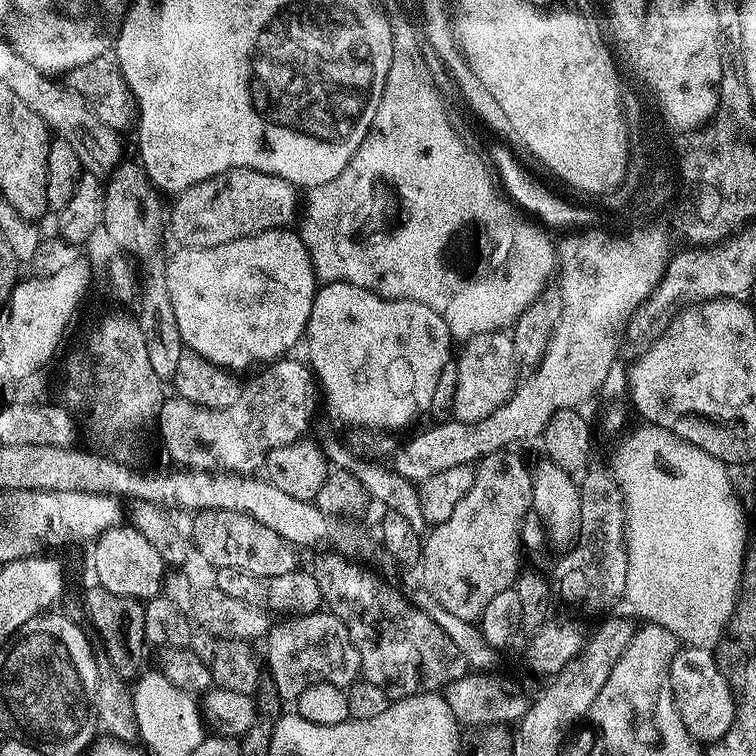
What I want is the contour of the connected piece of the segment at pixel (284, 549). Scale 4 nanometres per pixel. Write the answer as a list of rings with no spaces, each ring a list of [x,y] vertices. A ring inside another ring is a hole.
[[[205,508],[203,512],[195,513],[191,520],[190,540],[194,545],[195,555],[200,555],[206,563],[212,564],[213,569],[246,570],[246,574],[259,576],[290,574],[297,571],[297,549],[269,527],[262,526],[245,513]]]

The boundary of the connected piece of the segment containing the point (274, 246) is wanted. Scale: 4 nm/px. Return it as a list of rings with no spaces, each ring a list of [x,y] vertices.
[[[291,227],[275,228],[274,230],[266,230],[253,236],[247,236],[246,238],[238,238],[234,242],[226,242],[222,246],[214,246],[213,248],[177,247],[175,251],[176,253],[169,258],[168,265],[163,265],[162,271],[166,278],[166,290],[170,290],[170,302],[174,308],[174,322],[178,324],[180,342],[189,353],[203,357],[221,370],[248,368],[251,364],[264,366],[269,362],[276,362],[281,358],[287,357],[291,353],[288,351],[299,340],[301,343],[305,339],[308,323],[310,322],[310,310],[314,306],[318,281],[308,248],[304,245],[304,239],[300,237],[299,231],[293,230]]]

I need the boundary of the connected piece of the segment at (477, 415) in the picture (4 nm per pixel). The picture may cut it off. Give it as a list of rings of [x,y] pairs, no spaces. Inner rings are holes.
[[[505,331],[473,333],[456,362],[458,388],[451,406],[453,417],[465,424],[478,422],[492,414],[512,396],[520,378],[511,335]]]

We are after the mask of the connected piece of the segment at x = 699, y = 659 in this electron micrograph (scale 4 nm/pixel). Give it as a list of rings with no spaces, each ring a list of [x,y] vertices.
[[[681,647],[673,658],[666,684],[670,689],[671,703],[676,705],[686,730],[694,740],[711,746],[724,739],[736,718],[736,697],[722,674],[717,657],[709,649]]]

